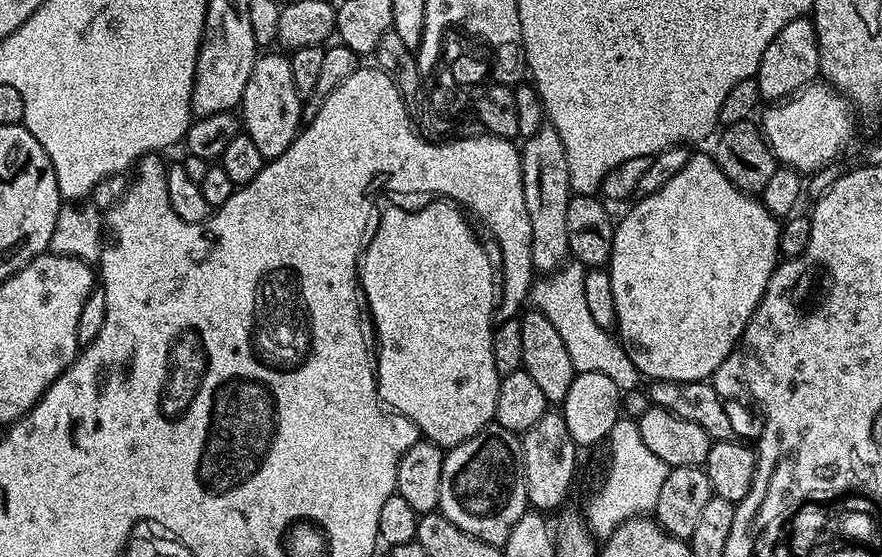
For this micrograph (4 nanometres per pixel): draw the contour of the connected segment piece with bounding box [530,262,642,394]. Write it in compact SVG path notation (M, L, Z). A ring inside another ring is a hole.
M568 262L555 272L537 279L532 285L531 303L536 303L533 304L535 311L546 314L554 330L558 330L558 335L562 337L566 351L570 353L570 362L574 362L577 373L589 371L606 374L620 388L621 393L628 394L642 383L642 377L619 339L614 338L609 329L594 322L594 314L590 314L589 308L586 307L585 271L583 264Z

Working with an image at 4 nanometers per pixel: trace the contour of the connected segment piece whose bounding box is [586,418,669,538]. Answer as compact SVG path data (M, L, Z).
M620 418L614 422L612 432L606 439L608 446L608 465L604 468L604 477L596 488L596 493L588 500L586 511L587 526L596 538L607 538L620 524L628 520L647 517L655 513L658 494L662 490L662 482L666 482L668 464L657 458L642 442L642 434L638 434L636 420Z

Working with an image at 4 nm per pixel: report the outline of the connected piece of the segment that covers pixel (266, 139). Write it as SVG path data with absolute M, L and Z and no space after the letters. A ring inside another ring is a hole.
M272 54L261 55L254 70L250 70L250 82L246 82L246 90L242 94L238 109L243 131L250 138L254 138L265 161L281 156L292 145L292 140L302 128L302 98L294 86L294 74L290 74L290 59L287 55L268 55Z

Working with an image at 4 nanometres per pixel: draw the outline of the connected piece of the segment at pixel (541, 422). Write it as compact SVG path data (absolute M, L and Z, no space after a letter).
M556 410L544 412L542 418L538 418L538 422L534 422L534 426L530 426L530 430L523 432L520 445L522 446L522 458L524 459L529 509L545 514L551 514L555 508L558 508L557 510L563 509L566 504L564 502L568 498L568 490L572 486L572 479L576 476L576 452L578 452L578 445L574 438L570 436L569 427L566 426L561 413Z

